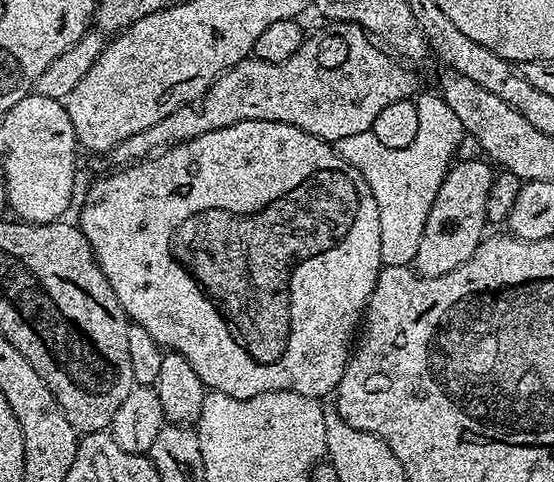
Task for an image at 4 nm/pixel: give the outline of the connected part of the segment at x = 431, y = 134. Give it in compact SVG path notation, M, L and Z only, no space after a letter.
M420 93L414 99L417 108L417 137L409 148L385 148L377 136L373 136L370 130L361 132L357 136L345 136L345 140L337 140L333 143L335 150L347 161L350 166L357 168L361 176L369 184L373 192L373 200L377 200L377 212L381 216L381 256L383 266L411 266L417 256L417 244L423 235L425 220L429 216L429 208L433 208L433 200L437 200L437 192L441 188L443 178L453 165L459 146L464 137L461 120L457 120L453 108L445 104L445 100L438 93Z

